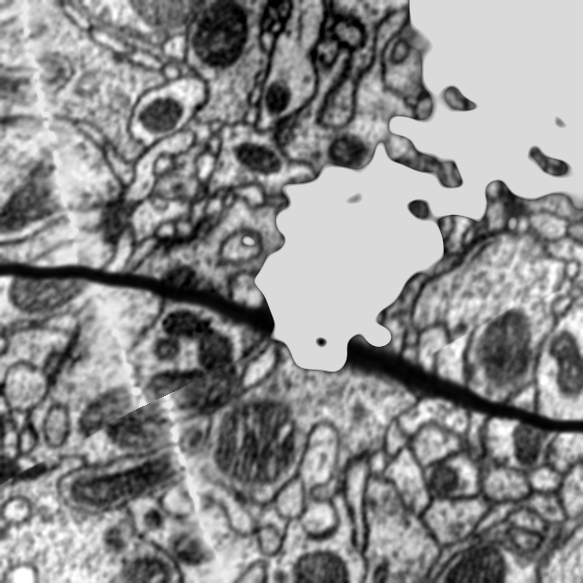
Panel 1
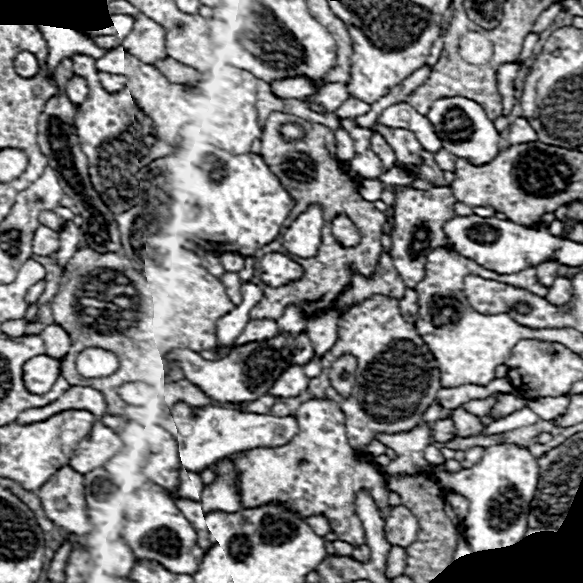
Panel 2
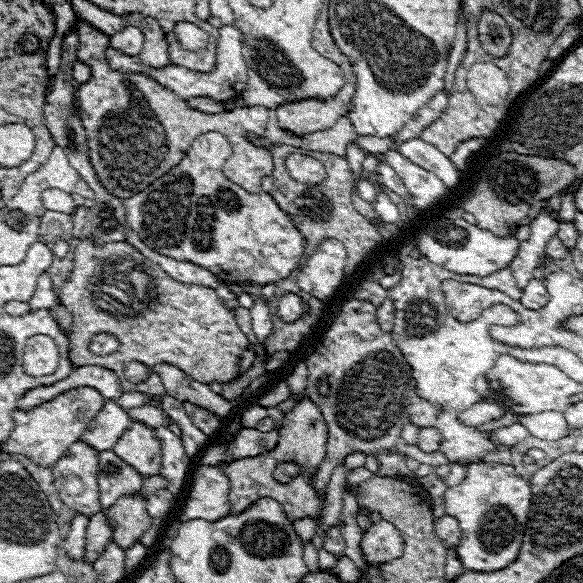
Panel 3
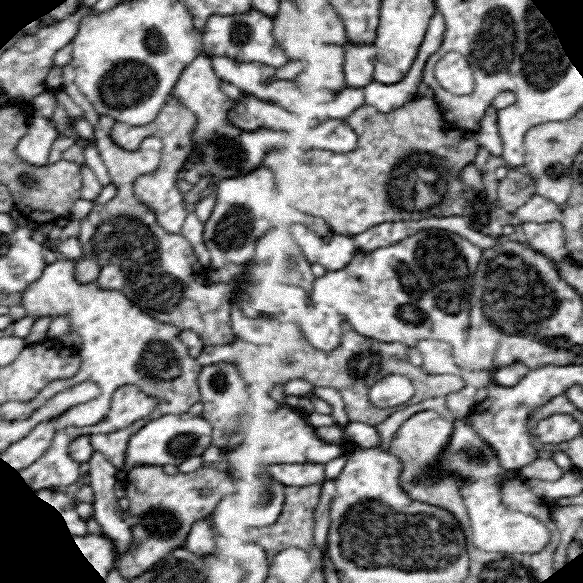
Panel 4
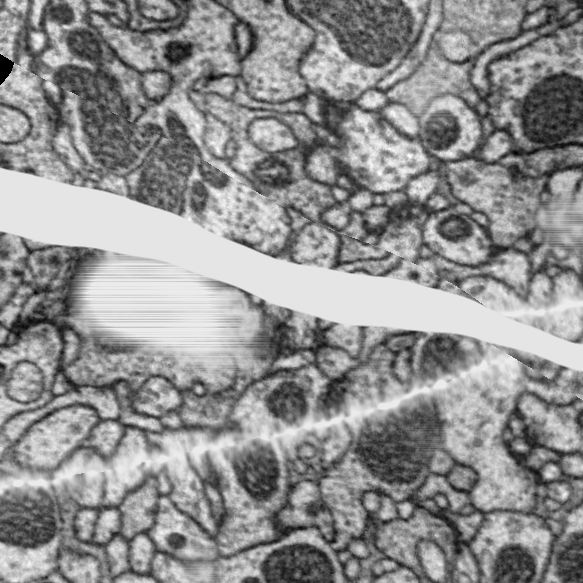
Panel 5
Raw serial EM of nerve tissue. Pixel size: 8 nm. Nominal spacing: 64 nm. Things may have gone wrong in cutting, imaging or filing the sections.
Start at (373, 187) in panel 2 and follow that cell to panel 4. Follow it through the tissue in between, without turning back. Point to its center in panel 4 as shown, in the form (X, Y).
(297, 387)

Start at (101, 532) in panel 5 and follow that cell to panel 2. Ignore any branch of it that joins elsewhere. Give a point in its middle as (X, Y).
(78, 563)

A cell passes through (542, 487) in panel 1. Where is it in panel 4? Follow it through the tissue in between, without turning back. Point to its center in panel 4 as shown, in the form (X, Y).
(265, 0)

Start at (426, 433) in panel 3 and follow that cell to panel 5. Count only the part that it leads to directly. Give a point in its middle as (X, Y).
(461, 479)

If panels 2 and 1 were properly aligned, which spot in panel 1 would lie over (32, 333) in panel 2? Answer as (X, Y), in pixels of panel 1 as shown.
(279, 528)

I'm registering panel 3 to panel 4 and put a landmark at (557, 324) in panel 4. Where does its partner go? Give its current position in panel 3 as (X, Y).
(104, 95)

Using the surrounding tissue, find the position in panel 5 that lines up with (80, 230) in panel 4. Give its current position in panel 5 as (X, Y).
(421, 490)

